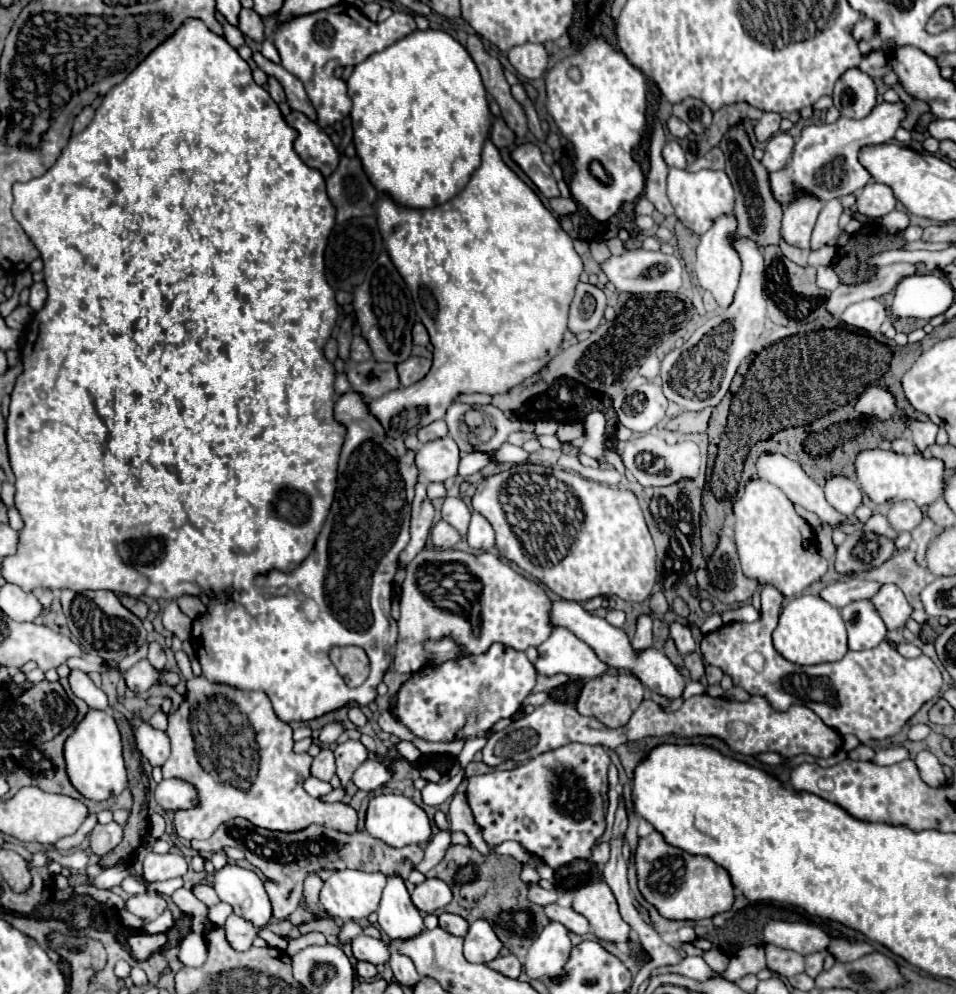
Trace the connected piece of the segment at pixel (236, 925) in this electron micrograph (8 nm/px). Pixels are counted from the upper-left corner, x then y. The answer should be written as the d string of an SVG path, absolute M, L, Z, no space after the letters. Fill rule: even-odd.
M231 914L225 922L225 934L227 934L229 944L235 950L247 950L249 946L253 946L257 928L249 920L243 920L237 914Z

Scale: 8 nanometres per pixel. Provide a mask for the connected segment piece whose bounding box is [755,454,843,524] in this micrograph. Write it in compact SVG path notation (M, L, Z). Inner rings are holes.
M761 454L755 462L755 472L761 480L767 480L767 482L775 484L777 488L781 488L793 504L815 512L823 522L827 522L827 524L843 522L843 516L839 516L827 504L827 500L823 496L823 488L819 484L815 484L803 472L803 468L797 462L789 460L787 456Z

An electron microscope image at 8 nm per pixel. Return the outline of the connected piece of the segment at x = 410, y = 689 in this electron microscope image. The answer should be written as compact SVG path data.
M495 644L491 652L483 656L467 656L467 660L457 660L455 664L443 664L443 668L435 668L435 672L421 672L423 678L415 674L399 688L399 722L407 726L413 734L423 740L435 742L451 742L459 738L475 738L485 736L487 730L501 718L511 718L523 704L523 700L531 694L535 686L537 672L533 664L527 660L525 652L515 652L503 644Z

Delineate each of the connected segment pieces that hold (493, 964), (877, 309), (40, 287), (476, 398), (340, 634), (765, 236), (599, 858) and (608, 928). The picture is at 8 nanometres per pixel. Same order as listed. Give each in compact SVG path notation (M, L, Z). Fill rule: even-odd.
M513 954L499 956L499 958L491 960L487 966L497 970L497 972L501 972L501 974L505 974L505 976L509 976L509 978L519 978L519 974L521 974L521 962Z
M861 300L851 304L843 314L841 320L849 326L863 328L869 334L877 334L881 324L887 318L887 310L879 300Z
M35 282L35 284L31 286L29 306L31 306L35 312L39 312L39 310L43 308L45 300L47 300L47 288L45 288L45 284L43 284L43 282Z
M459 394L457 400L465 402L465 404L489 404L491 402L491 398L487 394Z
M347 392L337 398L335 420L345 426L345 442L339 458L335 498L313 552L291 572L271 570L255 576L253 584L241 590L235 600L209 598L207 612L193 622L191 630L203 676L239 690L263 690L283 722L313 720L349 702L357 702L359 706L371 704L391 664L390 646L397 642L398 626L389 616L389 610L397 558L409 542L409 514L417 482L415 452L407 450L401 440L385 436L381 424L367 412L367 400L357 392ZM333 646L361 646L367 652L371 674L361 686L349 688L345 684L329 660L329 650Z
M737 122L733 128L729 128L721 142L719 148L725 154L725 172L733 182L735 194L737 194L737 204L735 204L735 218L737 218L737 230L741 236L751 236L757 240L759 246L767 244L779 244L779 230L781 230L781 216L783 216L783 206L775 200L771 186L769 186L769 172L763 168L759 160L753 156L753 146L751 140L745 132L743 122Z
M601 842L595 850L593 850L593 862L603 866L609 860L609 842Z
M591 882L579 888L573 910L587 918L595 938L613 944L631 940L631 926L621 918L617 900L605 882Z

